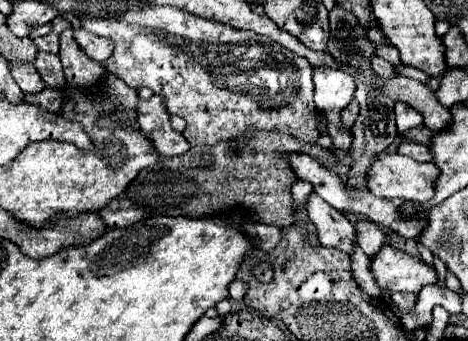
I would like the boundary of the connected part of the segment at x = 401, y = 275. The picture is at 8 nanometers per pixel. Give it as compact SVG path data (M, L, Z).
M383 245L383 249L375 257L371 257L369 269L377 285L381 287L385 301L389 301L389 293L419 293L423 285L437 281L437 273L433 267L389 245Z

